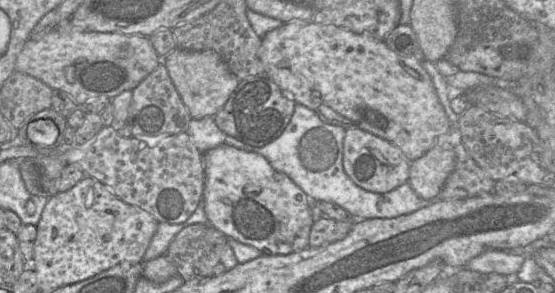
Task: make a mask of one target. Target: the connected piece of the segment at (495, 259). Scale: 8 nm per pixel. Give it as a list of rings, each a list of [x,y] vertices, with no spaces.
[[[487,250],[471,259],[465,267],[481,273],[495,272],[508,277],[515,277],[525,260],[522,252]]]

